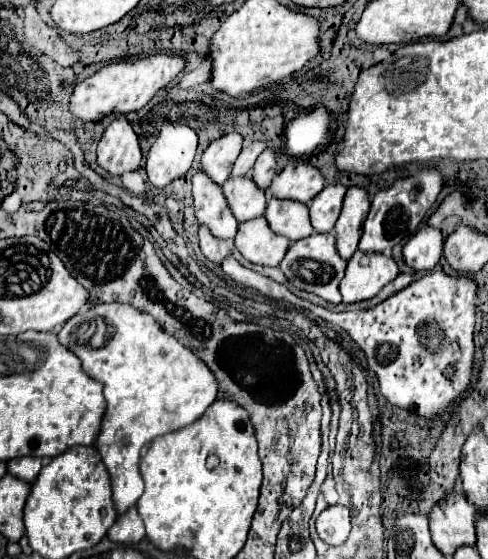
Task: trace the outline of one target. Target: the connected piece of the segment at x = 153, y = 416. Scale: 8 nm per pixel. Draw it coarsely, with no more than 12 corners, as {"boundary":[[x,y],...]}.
{"boundary":[[129,303],[59,331],[101,381],[97,449],[125,513],[141,449],[217,399],[211,369]]}

